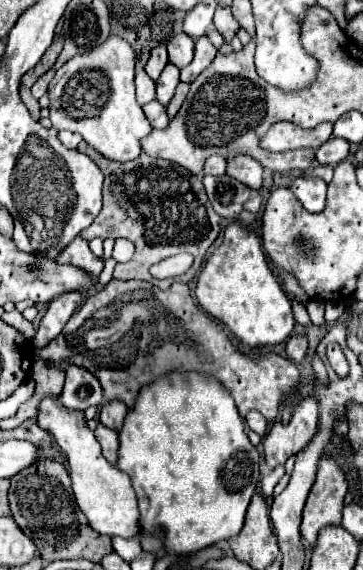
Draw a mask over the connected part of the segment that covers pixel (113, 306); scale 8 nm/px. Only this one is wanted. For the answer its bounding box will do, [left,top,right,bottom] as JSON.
[33,280,301,422]

